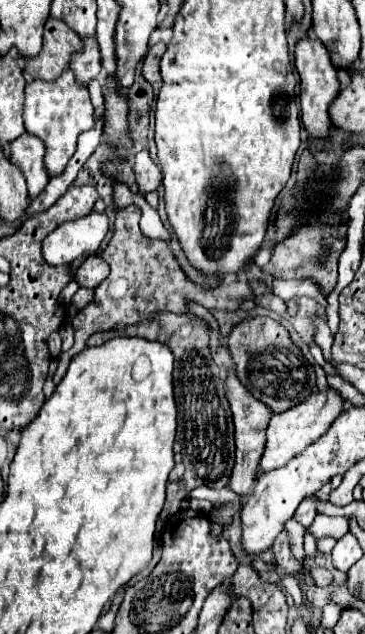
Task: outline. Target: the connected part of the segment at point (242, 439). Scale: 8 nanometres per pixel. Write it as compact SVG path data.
M235 369L227 371L227 379L225 379L225 387L227 387L227 399L233 411L233 425L235 425L235 465L231 472L231 479L229 479L229 489L235 491L237 495L245 497L253 491L255 487L255 477L259 471L259 461L265 449L265 429L269 423L271 413L267 411L267 407L263 403L259 403L237 379Z

